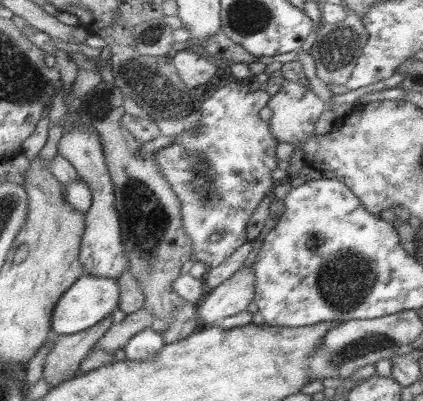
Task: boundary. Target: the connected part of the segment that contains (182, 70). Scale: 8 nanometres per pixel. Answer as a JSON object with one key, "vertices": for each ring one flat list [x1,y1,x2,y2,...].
{"vertices":[[187,48,172,54,171,61,174,63,182,82,185,82,190,90,210,82,223,66,215,60,208,61,203,56,188,51]]}

